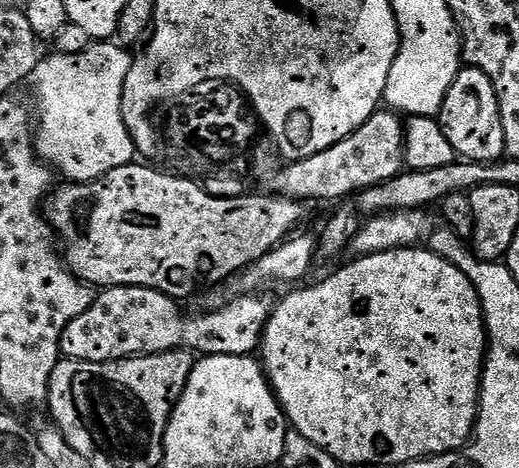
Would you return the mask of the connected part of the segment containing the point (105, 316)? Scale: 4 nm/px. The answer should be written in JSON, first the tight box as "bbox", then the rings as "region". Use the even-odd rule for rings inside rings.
{"bbox":[60,286,270,362],"region":[[[109,286],[101,289],[93,297],[90,308],[86,308],[86,312],[74,319],[66,328],[66,332],[62,332],[60,352],[63,357],[83,362],[117,362],[120,358],[142,358],[145,354],[165,354],[171,350],[187,350],[200,356],[252,356],[261,349],[270,313],[270,302],[268,306],[267,300],[260,297],[264,296],[246,294],[229,300],[220,310],[183,314],[180,311],[181,303],[169,294],[141,286]]]}

